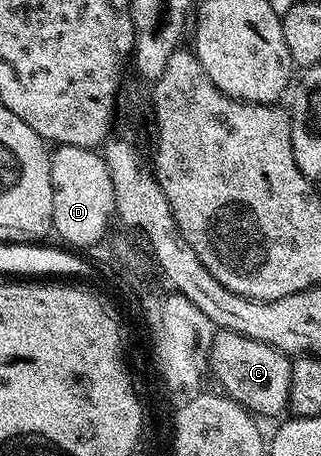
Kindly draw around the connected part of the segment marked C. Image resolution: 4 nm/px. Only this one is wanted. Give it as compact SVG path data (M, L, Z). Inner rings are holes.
M218 330L215 331L210 346L208 368L212 374L214 371L214 376L218 379L217 387L255 417L281 417L288 408L288 390L292 382L290 361L291 357L270 344L244 338L235 332Z

